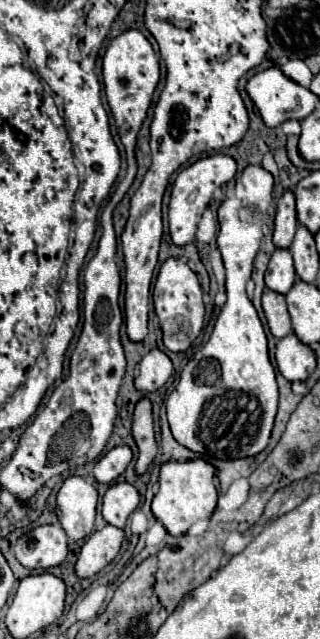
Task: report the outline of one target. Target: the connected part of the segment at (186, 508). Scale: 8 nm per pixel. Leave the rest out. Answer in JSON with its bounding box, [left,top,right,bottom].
[152,459,218,535]

